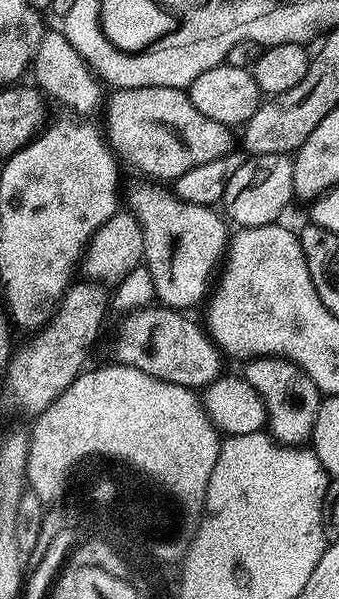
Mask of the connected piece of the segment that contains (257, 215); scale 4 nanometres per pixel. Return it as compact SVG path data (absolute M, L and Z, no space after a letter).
M250 155L246 163L236 169L220 200L221 206L226 206L225 218L238 227L259 227L279 222L286 206L294 199L293 168L294 160L290 155Z

